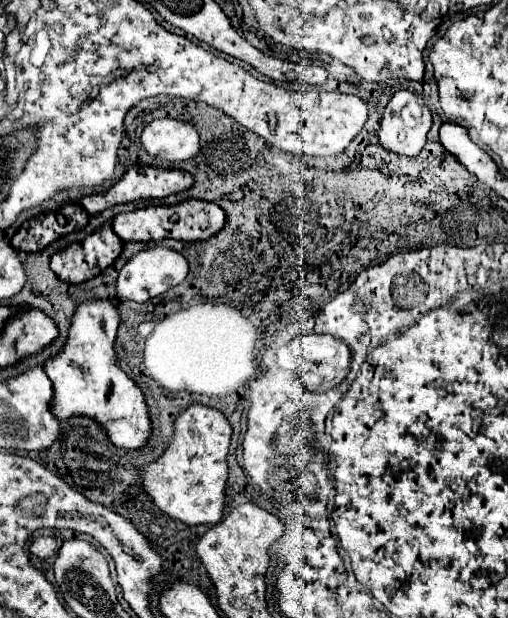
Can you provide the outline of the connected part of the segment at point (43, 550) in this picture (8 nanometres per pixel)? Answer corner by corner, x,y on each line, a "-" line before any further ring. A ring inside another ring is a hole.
37,537
37,539
31,543
29,551
31,551
33,555
41,557
41,559
47,559
47,557
51,557
51,555
57,551
57,541
55,541
55,537

